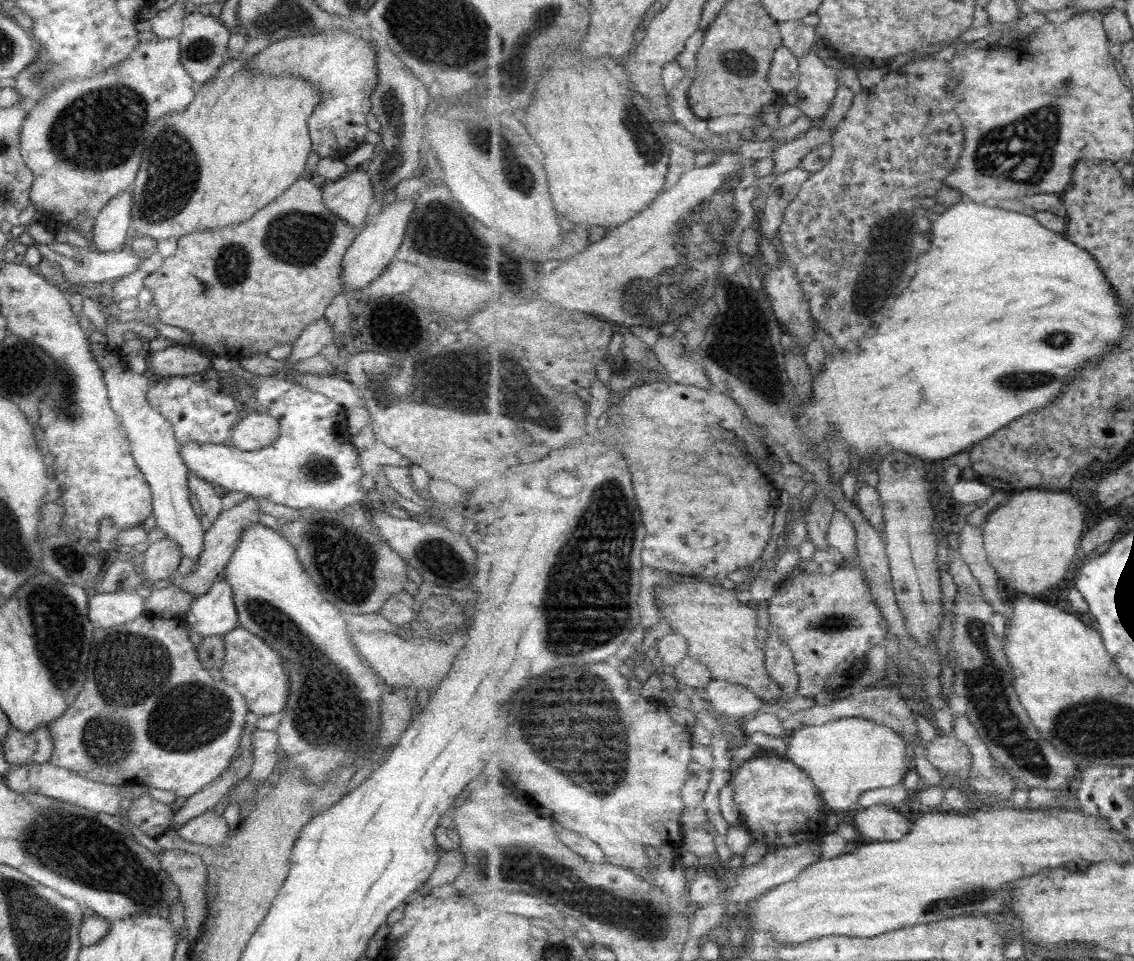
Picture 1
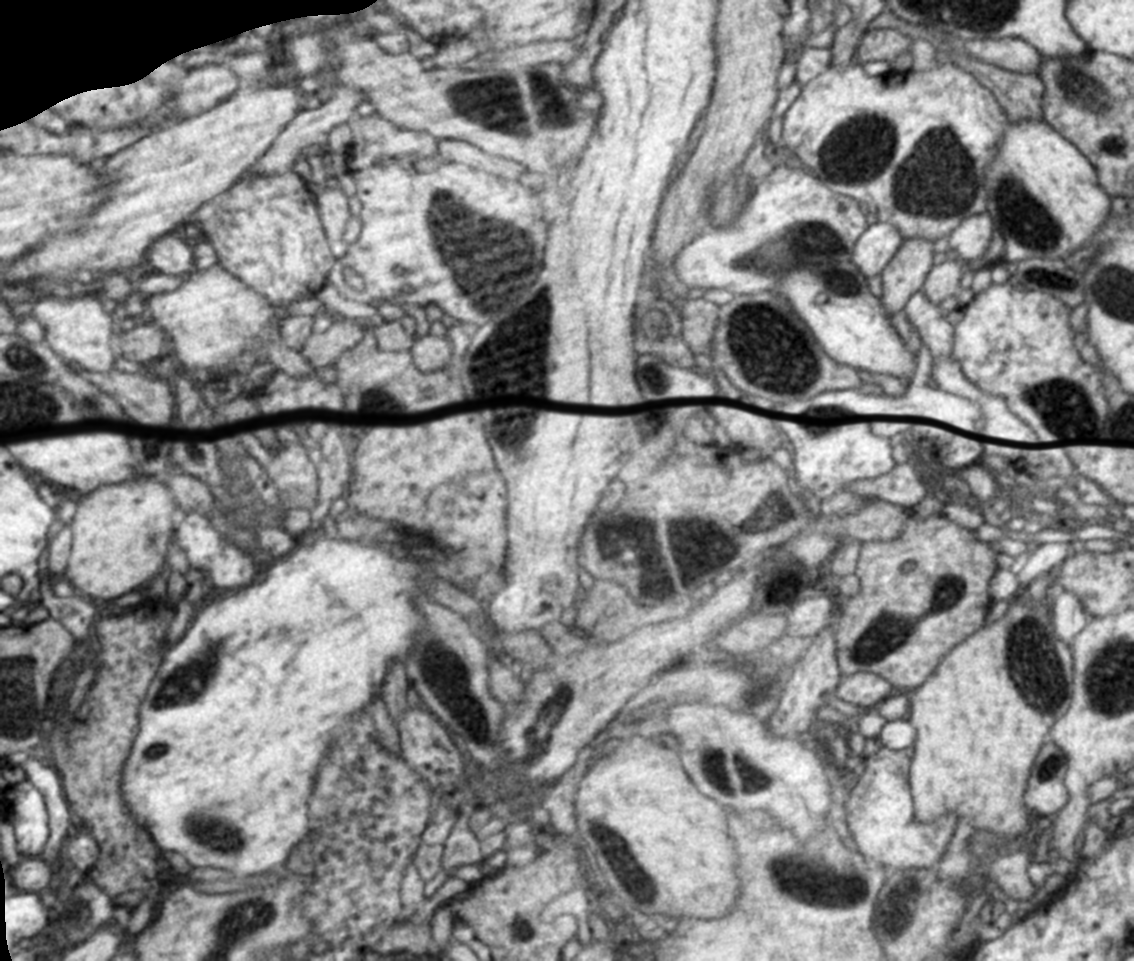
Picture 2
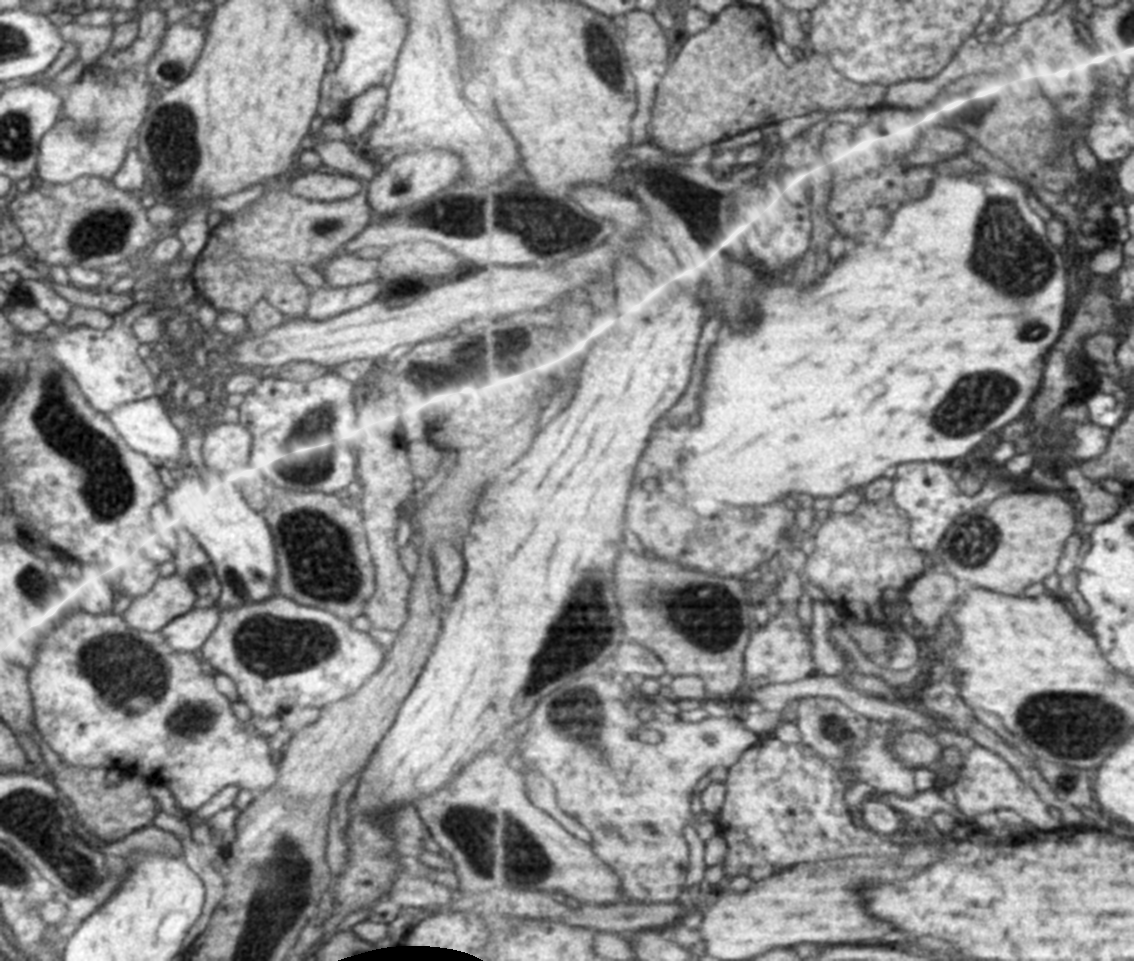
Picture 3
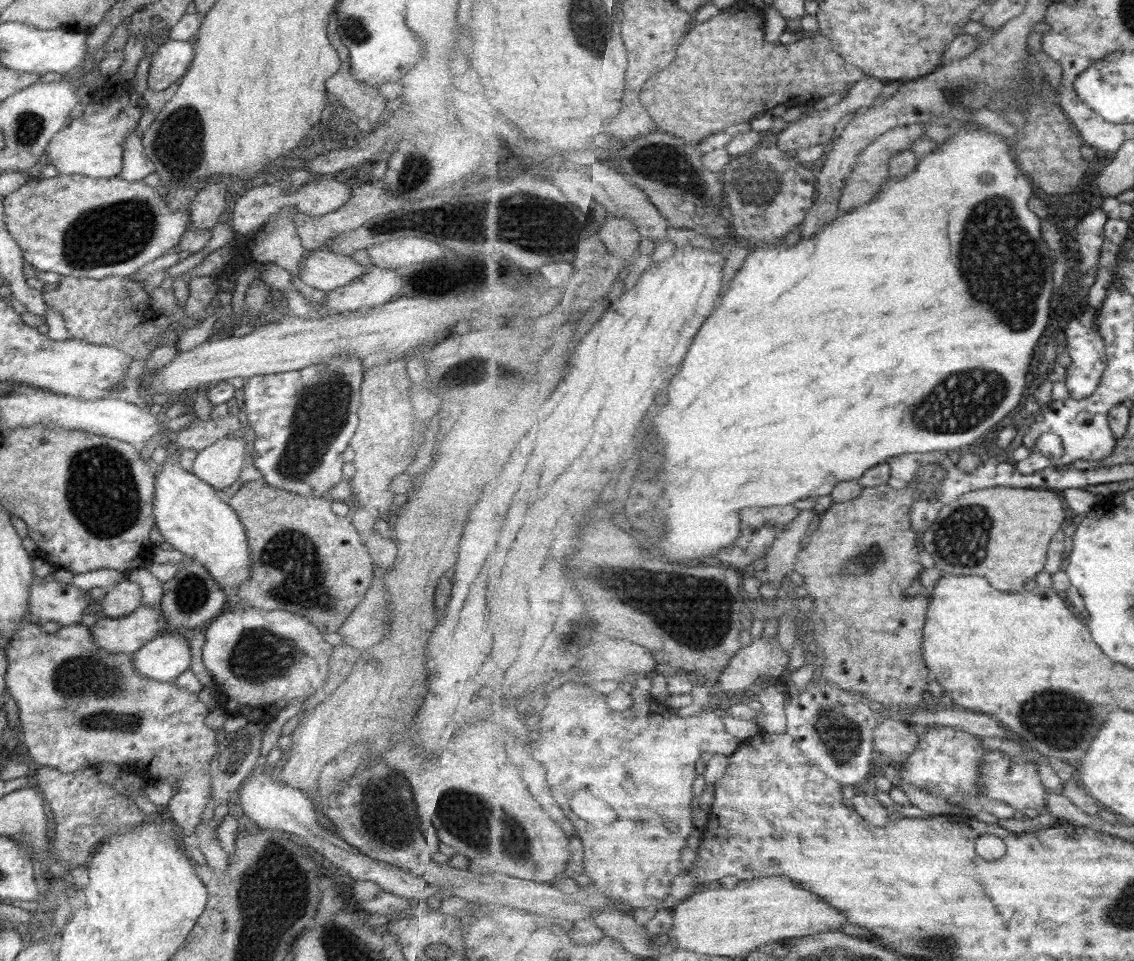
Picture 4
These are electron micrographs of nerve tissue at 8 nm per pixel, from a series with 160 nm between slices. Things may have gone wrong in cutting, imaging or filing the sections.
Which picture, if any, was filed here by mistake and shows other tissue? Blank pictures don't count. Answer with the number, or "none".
none

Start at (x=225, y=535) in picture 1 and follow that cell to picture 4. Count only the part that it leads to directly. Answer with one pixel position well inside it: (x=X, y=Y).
(x=126, y=634)

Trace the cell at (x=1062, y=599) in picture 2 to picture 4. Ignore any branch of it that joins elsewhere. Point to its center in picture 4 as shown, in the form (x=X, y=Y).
(x=135, y=166)

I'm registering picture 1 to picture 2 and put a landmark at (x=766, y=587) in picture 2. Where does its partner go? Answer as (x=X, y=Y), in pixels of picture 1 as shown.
(x=410, y=312)

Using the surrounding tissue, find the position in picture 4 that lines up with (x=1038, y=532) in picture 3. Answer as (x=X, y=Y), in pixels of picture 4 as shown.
(x=1035, y=526)

